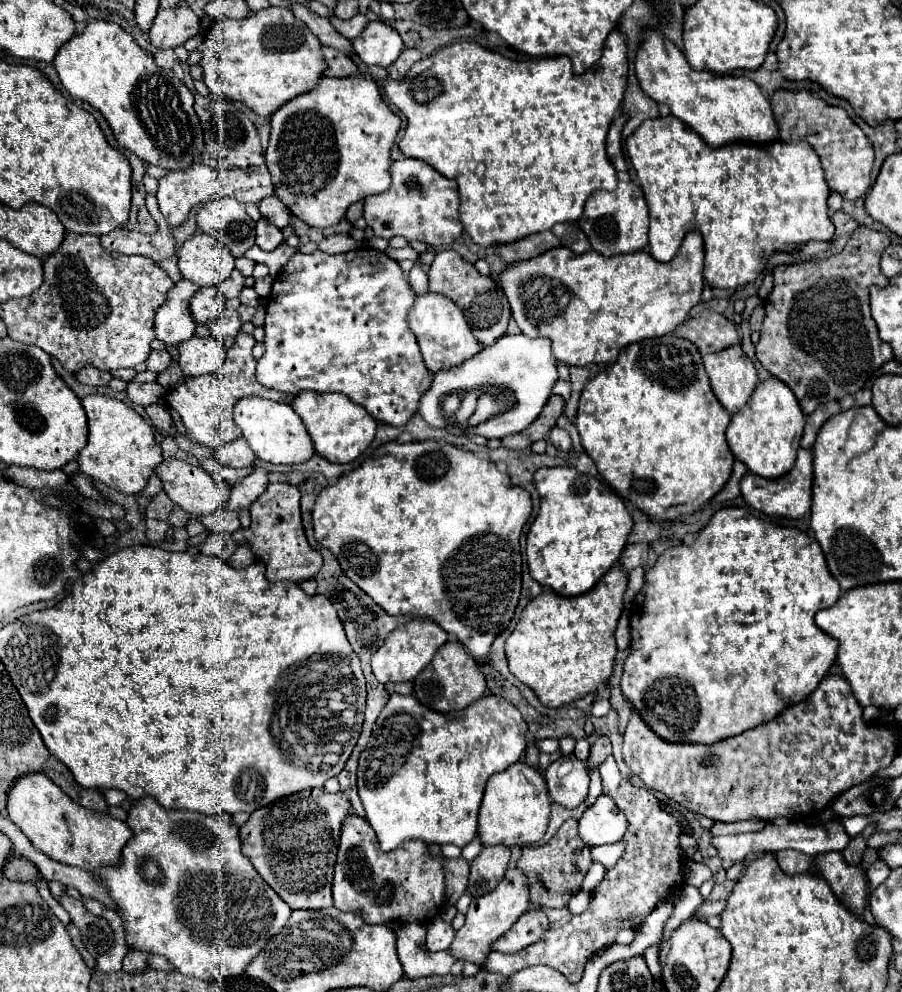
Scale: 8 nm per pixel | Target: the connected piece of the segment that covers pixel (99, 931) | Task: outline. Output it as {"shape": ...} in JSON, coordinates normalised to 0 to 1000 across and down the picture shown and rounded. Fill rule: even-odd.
{"shape":[[[75,902],[67,904],[64,908],[75,920],[80,930],[86,934],[89,943],[91,943],[91,951],[93,955],[104,963],[111,965],[115,959],[120,959],[126,953],[126,941],[120,932],[118,926],[111,926],[106,922],[102,922],[91,908],[80,906]]]}

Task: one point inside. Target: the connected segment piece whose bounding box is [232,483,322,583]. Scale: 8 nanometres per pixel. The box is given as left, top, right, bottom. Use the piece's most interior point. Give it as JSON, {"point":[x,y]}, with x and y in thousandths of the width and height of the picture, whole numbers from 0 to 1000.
{"point":[306,540]}

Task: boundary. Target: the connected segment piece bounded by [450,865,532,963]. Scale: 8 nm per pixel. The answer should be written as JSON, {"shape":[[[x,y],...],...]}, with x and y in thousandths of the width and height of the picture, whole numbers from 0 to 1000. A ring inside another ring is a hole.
{"shape":[[[565,872],[559,886],[552,890],[550,898],[543,898],[541,902],[534,902],[532,906],[523,908],[523,912],[517,920],[514,934],[510,939],[506,939],[506,943],[503,943],[503,949],[499,955],[501,963],[506,963],[506,967],[532,971],[545,959],[545,951],[554,943],[559,943],[574,928],[574,924],[581,922],[585,916],[590,916],[590,910],[585,906],[585,886],[579,876]]]}

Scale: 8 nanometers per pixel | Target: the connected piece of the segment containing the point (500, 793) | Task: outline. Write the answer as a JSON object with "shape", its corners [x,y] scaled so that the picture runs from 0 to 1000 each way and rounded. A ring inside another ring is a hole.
{"shape":[[[574,767],[557,779],[545,781],[539,791],[530,822],[530,846],[541,852],[588,852],[603,844],[610,828],[610,805],[603,793],[603,783],[596,775]]]}

